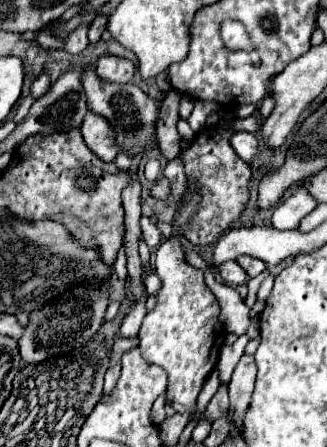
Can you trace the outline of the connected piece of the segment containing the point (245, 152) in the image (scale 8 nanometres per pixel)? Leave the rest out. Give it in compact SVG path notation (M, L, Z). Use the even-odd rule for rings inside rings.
M246 131L236 133L236 135L230 139L230 143L232 143L234 151L238 153L238 157L240 157L242 161L246 161L246 163L250 163L250 161L256 157L256 153L258 153L258 139L256 139L256 135L252 135L252 133L246 133Z

